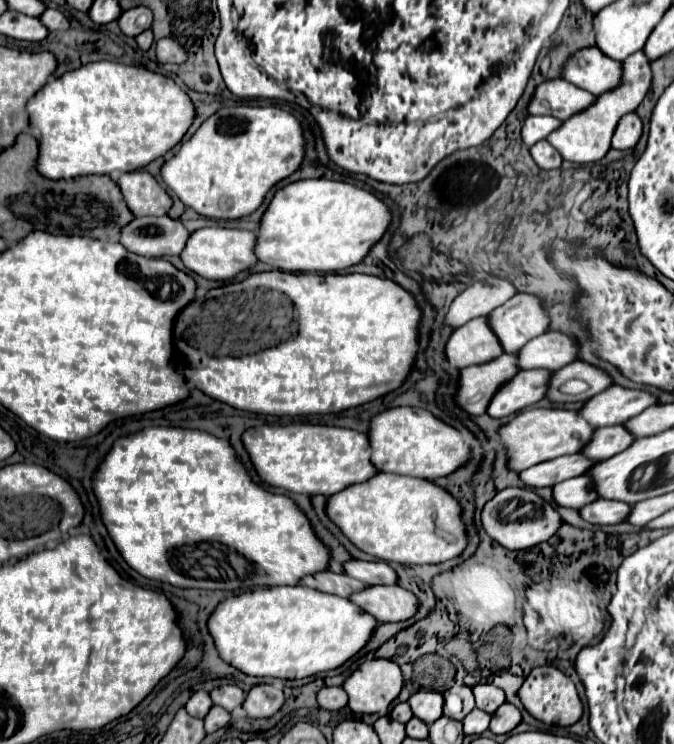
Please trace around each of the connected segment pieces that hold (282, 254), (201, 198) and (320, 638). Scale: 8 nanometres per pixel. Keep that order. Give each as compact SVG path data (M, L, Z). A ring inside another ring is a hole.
M298 180L278 190L258 230L260 262L288 272L338 272L368 256L392 224L392 210L354 184L338 180Z
M234 106L210 116L190 140L178 144L174 156L162 166L162 180L174 198L180 198L198 214L216 220L236 220L256 212L274 186L300 170L302 162L304 130L296 116L278 106Z
M308 586L258 588L232 596L216 608L208 622L222 660L250 676L286 680L340 668L370 642L376 626L378 620L348 598Z

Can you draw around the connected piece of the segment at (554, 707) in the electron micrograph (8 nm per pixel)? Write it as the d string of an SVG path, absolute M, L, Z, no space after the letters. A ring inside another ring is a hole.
M540 666L540 668L534 668L530 672L530 676L526 678L526 682L522 684L520 692L518 692L524 708L534 716L538 718L540 722L544 724L552 724L552 726L572 726L576 724L582 714L584 714L584 704L578 696L578 690L574 686L574 682L564 674L560 672L558 668L554 666Z

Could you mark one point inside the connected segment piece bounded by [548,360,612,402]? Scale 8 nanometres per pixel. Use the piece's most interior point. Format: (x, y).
(597, 380)

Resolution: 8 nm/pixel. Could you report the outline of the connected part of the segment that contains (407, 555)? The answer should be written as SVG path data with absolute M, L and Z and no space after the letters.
M380 472L328 498L328 516L364 552L390 564L440 564L466 548L460 502L432 480Z

